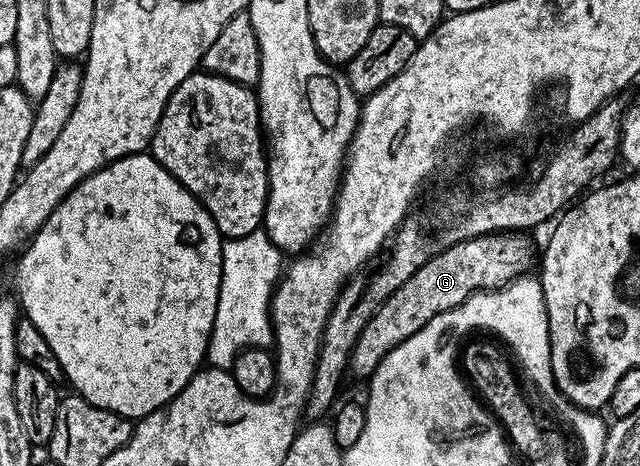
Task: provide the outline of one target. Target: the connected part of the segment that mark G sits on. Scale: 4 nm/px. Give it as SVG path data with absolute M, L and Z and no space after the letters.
M528 232L488 233L475 239L467 239L447 247L442 253L435 253L399 291L395 291L375 311L375 315L363 327L359 339L349 356L350 374L368 379L379 367L379 363L399 343L409 341L435 315L459 307L473 293L496 291L505 288L517 278L526 276L534 268L533 241Z

